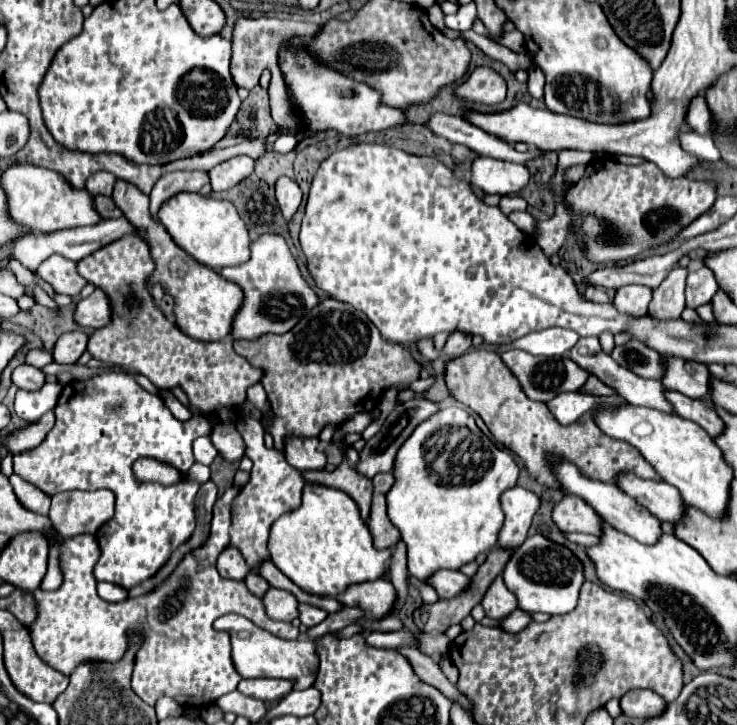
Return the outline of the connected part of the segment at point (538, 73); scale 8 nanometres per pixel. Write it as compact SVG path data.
M531 66L529 68L529 82L527 82L527 88L529 88L529 94L533 94L535 98L543 98L543 86L545 86L545 74L539 66Z

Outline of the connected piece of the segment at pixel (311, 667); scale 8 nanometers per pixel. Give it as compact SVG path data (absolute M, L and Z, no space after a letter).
M229 614L215 622L221 630L227 630L233 646L233 664L243 678L285 678L295 682L295 690L305 690L313 686L317 674L317 654L315 642L311 640L283 640L271 632L255 626L251 620Z

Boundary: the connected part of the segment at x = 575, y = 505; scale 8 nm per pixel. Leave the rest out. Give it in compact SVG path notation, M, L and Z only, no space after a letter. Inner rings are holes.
M565 496L553 508L553 520L563 532L585 532L601 536L603 528L601 516L577 496Z

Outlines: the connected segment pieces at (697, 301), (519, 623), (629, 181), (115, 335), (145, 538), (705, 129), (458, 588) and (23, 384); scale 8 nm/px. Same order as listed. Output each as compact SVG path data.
M687 282L685 286L685 306L687 308L697 308L701 304L707 304L713 294L717 292L715 282Z
M517 608L517 612L509 614L509 616L501 622L501 628L505 628L505 630L511 632L511 634L517 634L517 632L525 630L529 624L531 624L531 614L525 612L525 610L521 610L521 608Z
M597 158L597 160L589 162L585 176L569 190L565 202L571 204L575 212L597 214L615 226L615 230L617 230L615 244L607 244L607 242L587 242L585 244L585 252L587 252L589 260L599 264L599 262L617 262L617 260L625 260L625 258L635 258L641 252L661 246L667 240L671 240L681 228L685 228L689 222L693 222L697 216L701 216L703 212L707 212L713 206L715 186L709 182L693 182L687 178L669 178L651 162L643 162L637 166L625 166L625 164L619 166L619 162L615 162L611 158L605 158L605 160Z
M125 236L115 240L115 244L85 256L81 264L77 262L77 270L89 284L103 290L111 304L111 322L89 336L87 350L95 360L137 370L163 390L181 388L189 398L189 406L201 414L219 414L221 408L231 408L237 416L241 414L247 388L259 384L265 370L251 366L239 356L231 340L199 342L183 334L175 322L169 322L149 292L155 262L143 238Z
M99 374L87 382L65 384L61 398L55 406L55 416L57 422L53 430L37 448L13 456L15 472L49 496L65 490L95 490L95 488L109 488L115 492L115 515L96 533L101 556L95 568L95 578L99 582L113 582L129 590L139 582L147 580L149 576L153 576L167 562L171 552L191 536L195 528L193 498L199 490L199 484L193 480L181 480L175 486L167 488L161 484L141 484L135 480L131 466L141 456L153 456L157 460L175 466L185 474L195 462L191 444L195 438L211 434L211 422L199 414L191 416L185 422L177 420L159 396L143 390L127 374Z
M703 96L695 98L687 112L687 124L691 124L693 132L697 134L711 134L711 112Z
M441 570L441 572L437 572L437 576L433 576L433 580L429 584L437 590L439 598L453 598L471 588L471 578L461 574L459 570L457 572Z
M21 364L15 368L13 372L13 384L21 390L37 390L45 384L45 374L41 368L29 366L29 364Z

